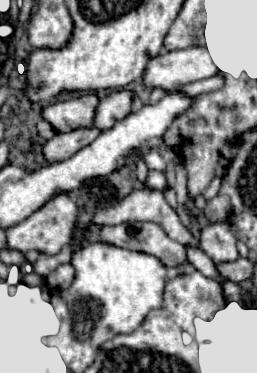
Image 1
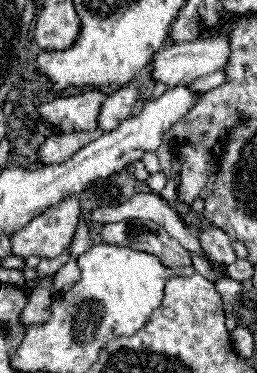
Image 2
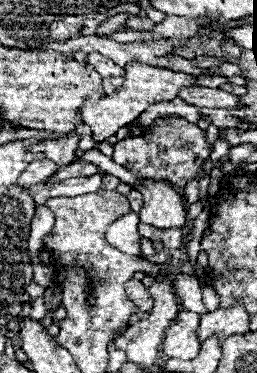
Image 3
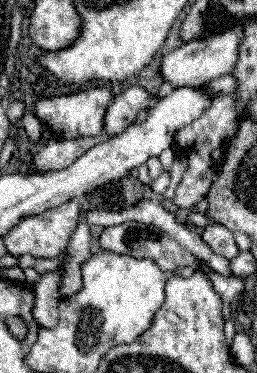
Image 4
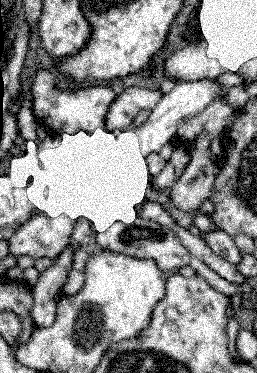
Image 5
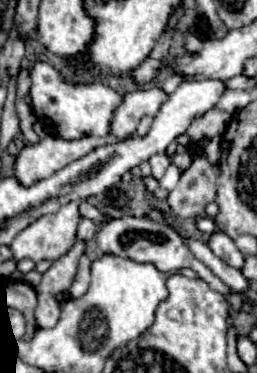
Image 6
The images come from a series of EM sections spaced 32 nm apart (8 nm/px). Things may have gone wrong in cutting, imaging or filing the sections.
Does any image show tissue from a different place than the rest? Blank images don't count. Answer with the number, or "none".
3

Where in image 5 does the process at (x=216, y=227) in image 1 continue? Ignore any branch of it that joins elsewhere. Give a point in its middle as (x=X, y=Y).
(x=221, y=243)

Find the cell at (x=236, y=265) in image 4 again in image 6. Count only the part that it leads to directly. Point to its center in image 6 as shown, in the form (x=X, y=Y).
(x=255, y=270)

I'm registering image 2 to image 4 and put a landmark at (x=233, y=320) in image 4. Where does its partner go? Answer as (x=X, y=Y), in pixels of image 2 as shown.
(x=234, y=316)

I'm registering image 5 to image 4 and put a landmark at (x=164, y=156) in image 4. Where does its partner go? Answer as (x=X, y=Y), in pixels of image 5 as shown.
(x=163, y=151)

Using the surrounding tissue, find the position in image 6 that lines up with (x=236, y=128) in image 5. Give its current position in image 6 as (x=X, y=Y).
(x=235, y=132)

